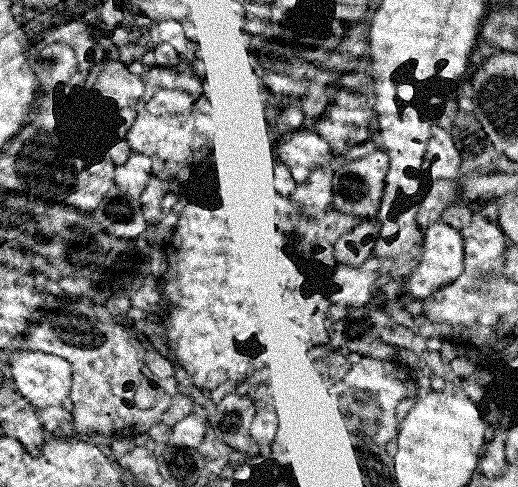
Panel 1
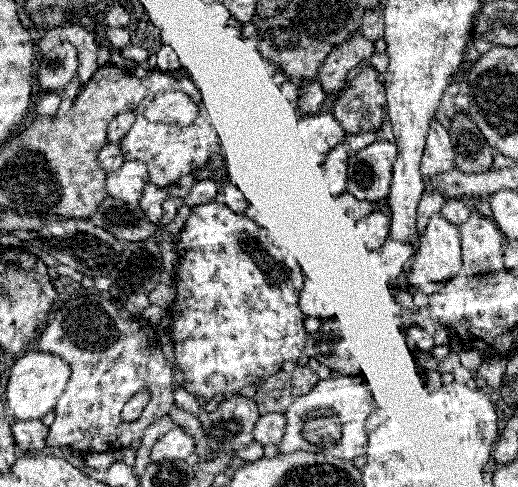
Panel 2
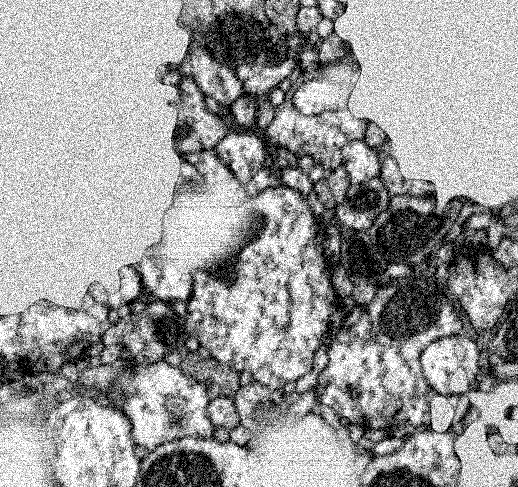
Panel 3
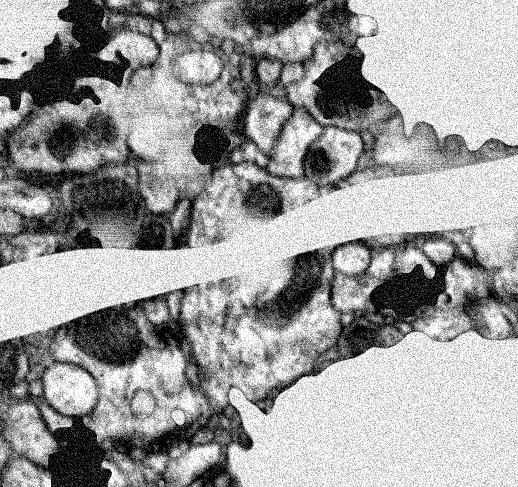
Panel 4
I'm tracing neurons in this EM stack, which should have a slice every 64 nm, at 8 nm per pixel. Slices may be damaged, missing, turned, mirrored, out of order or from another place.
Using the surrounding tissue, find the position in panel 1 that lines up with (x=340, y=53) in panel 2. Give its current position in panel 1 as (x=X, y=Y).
(x=319, y=70)

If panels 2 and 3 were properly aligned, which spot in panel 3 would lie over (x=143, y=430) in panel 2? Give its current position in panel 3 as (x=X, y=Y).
(x=339, y=411)

